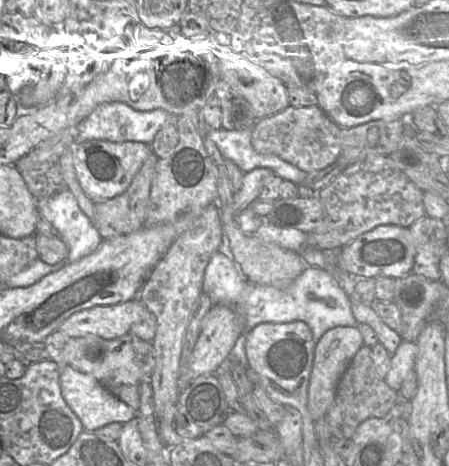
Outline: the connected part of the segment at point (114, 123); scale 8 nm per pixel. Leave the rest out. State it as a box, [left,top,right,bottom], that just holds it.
[76,102,177,145]

